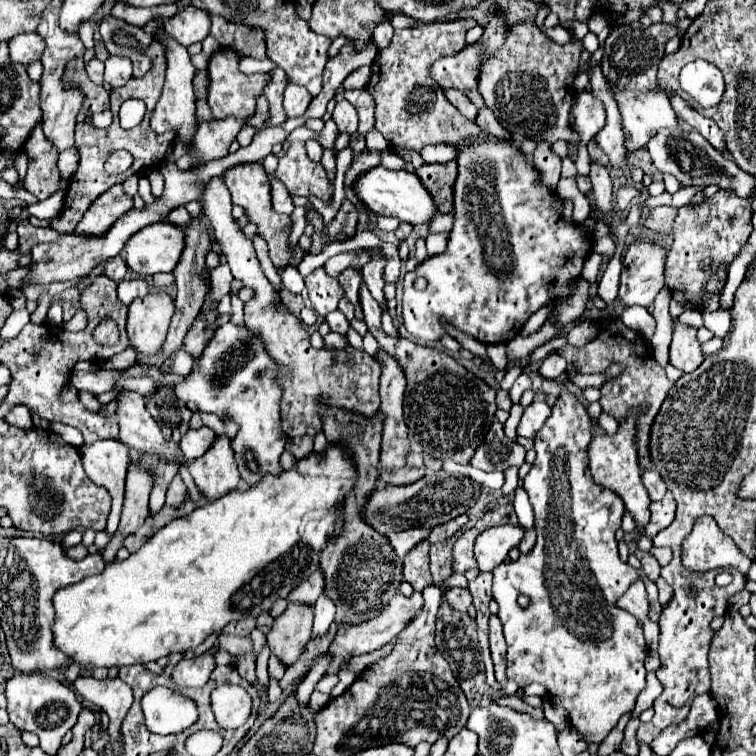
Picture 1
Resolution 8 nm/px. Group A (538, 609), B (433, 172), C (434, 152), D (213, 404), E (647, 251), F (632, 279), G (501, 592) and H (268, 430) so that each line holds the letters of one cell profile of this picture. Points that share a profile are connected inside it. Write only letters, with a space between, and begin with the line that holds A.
A G
B
C
D H
E F

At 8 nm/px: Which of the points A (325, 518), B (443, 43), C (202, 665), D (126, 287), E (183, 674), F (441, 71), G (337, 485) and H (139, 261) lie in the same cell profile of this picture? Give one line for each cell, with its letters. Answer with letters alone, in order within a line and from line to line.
A G
B
C E
D
F
H

